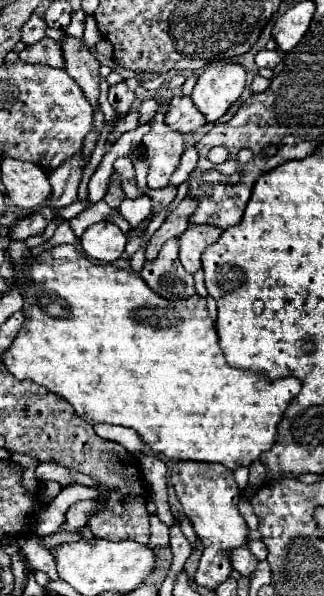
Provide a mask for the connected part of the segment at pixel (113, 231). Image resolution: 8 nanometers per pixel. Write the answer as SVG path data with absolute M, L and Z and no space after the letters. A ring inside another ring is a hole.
M102 220L86 228L86 232L80 238L80 244L84 252L90 258L102 260L106 264L118 260L126 246L126 234L110 220Z

